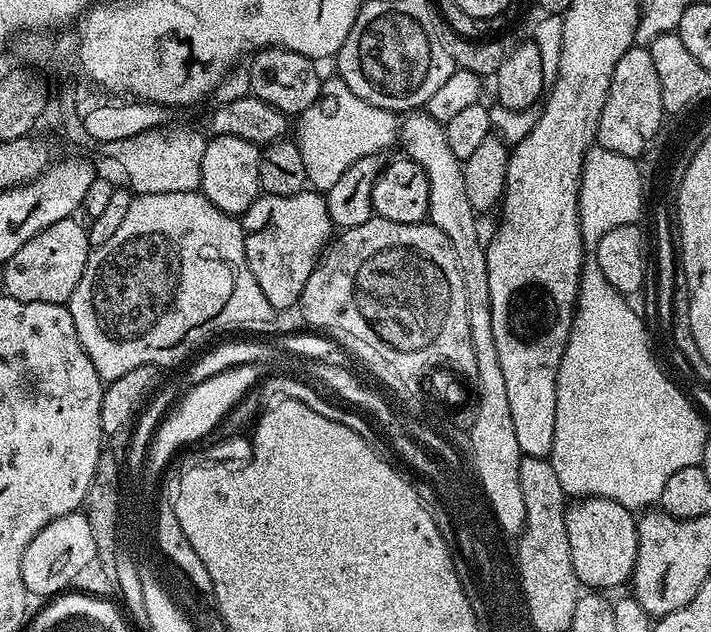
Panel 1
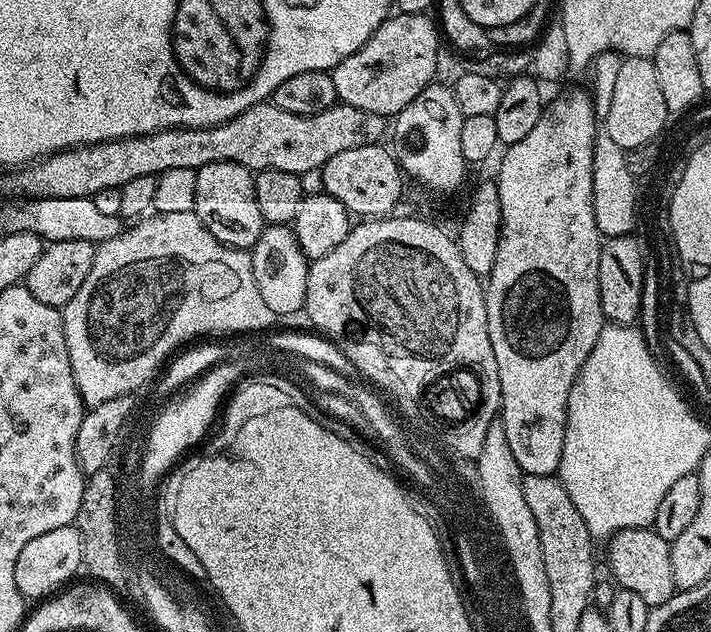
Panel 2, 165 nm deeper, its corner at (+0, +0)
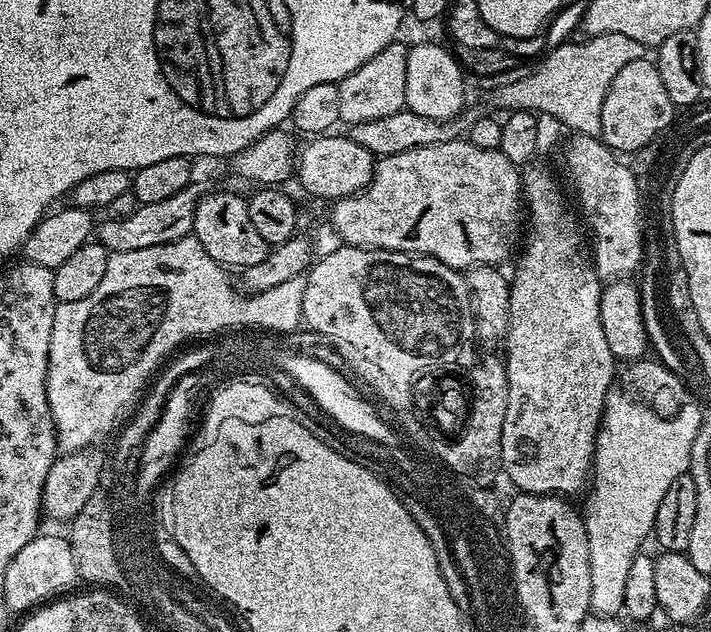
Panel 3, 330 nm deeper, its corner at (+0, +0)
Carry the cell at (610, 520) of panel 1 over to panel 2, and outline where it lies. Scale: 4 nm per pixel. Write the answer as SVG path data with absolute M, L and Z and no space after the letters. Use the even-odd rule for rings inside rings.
M627 528L615 532L607 541L608 568L612 571L611 579L619 587L634 590L646 602L649 609L658 607L675 596L678 589L674 582L674 566L670 566L672 545L663 540L652 528Z

